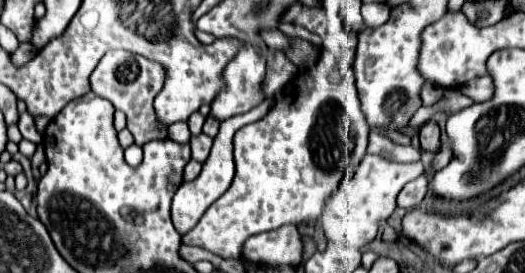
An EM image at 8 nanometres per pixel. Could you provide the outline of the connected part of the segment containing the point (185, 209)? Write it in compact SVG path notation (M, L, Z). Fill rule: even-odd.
M275 97L265 99L265 101L263 101L261 105L257 105L255 109L251 109L251 111L247 111L247 113L243 113L243 115L231 117L231 119L227 119L227 121L221 123L219 133L217 133L217 137L213 139L213 149L211 149L207 161L203 163L203 169L201 169L199 177L193 179L193 181L189 181L189 183L187 183L187 181L181 183L179 189L177 189L177 193L173 195L171 215L173 215L173 225L175 225L175 229L177 229L181 235L189 233L189 231L197 225L197 221L201 219L201 215L207 211L207 207L209 207L215 199L219 199L219 197L223 195L223 191L229 189L229 185L231 185L231 181L233 181L233 173L235 173L235 163L233 163L233 135L237 133L237 129L241 129L243 125L249 125L249 123L259 121L261 117L265 117L265 115L269 113L269 109L273 107L273 103L275 103Z

